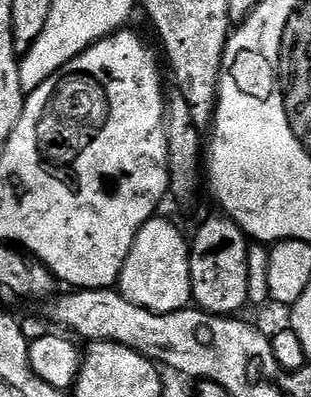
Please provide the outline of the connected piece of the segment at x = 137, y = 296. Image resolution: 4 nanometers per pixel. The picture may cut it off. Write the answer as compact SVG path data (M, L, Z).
M149 219L136 233L136 241L124 261L124 269L116 284L117 290L132 305L140 305L149 311L163 315L169 311L181 311L191 302L190 243L182 231L170 219Z

